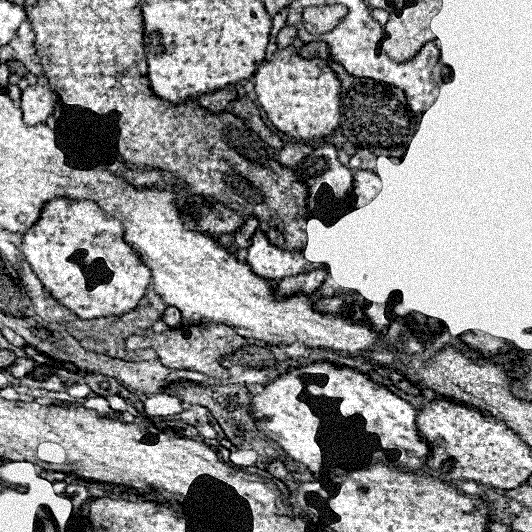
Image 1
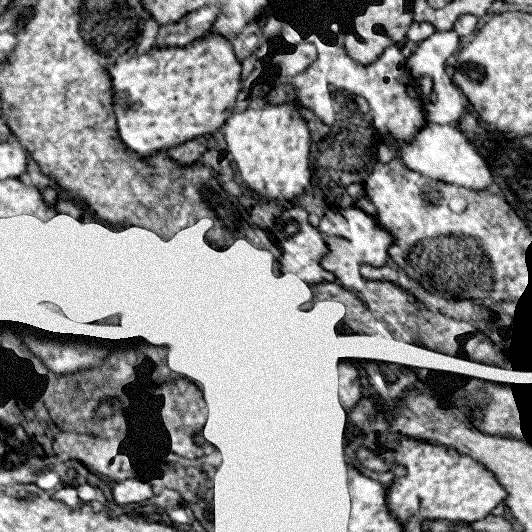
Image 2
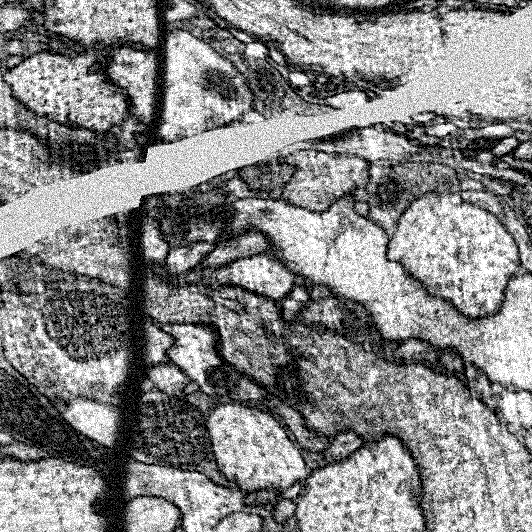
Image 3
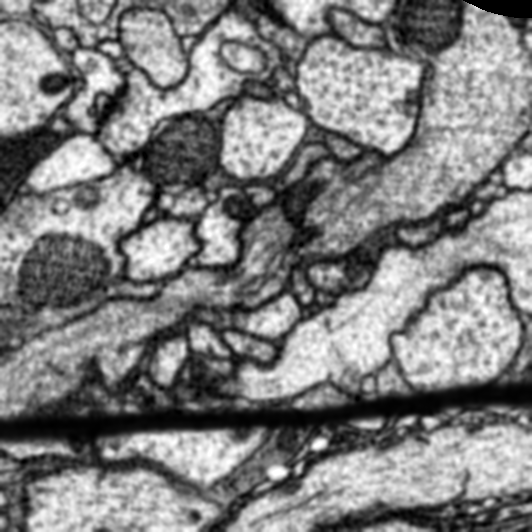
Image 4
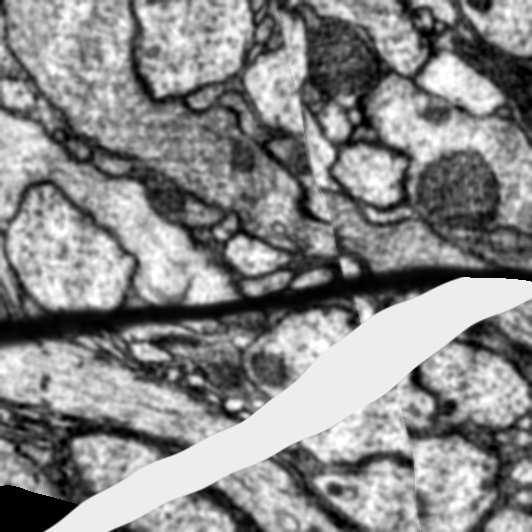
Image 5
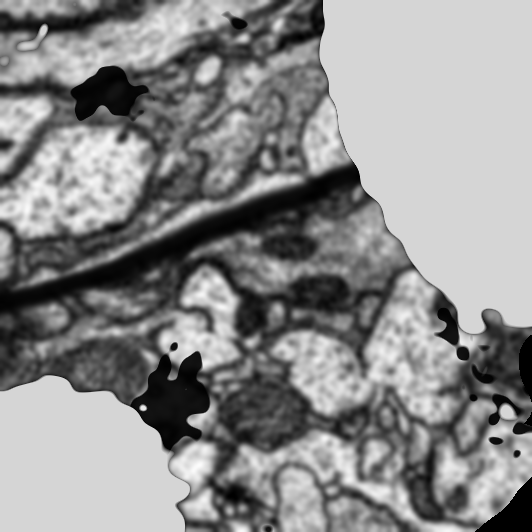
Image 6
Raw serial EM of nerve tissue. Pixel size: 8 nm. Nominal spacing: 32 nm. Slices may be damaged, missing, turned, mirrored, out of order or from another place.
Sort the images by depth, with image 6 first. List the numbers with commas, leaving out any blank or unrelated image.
6, 1, 2, 4, 3, 5

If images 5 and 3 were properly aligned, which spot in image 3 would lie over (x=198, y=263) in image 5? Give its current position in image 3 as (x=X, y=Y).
(x=323, y=262)

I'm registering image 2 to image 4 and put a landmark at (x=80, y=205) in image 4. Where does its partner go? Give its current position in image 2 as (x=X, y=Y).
(x=437, y=204)

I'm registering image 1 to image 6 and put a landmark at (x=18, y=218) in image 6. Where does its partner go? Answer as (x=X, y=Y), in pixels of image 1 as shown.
(x=403, y=424)

